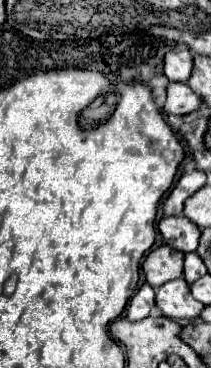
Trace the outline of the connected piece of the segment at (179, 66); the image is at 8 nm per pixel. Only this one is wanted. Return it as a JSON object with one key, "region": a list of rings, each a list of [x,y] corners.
{"region":[[[169,51],[165,55],[165,75],[169,81],[185,83],[191,77],[193,69],[193,53],[191,51]]]}

